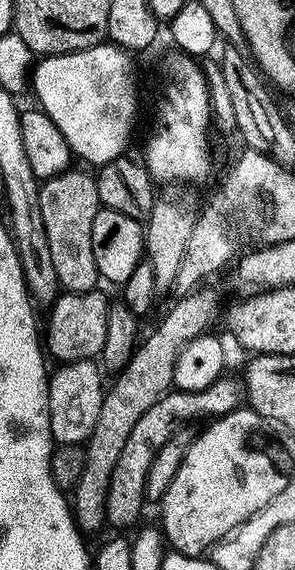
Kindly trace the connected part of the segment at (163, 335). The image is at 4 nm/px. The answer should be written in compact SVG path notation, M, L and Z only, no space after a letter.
M206 290L178 299L180 301L164 321L149 335L148 342L146 337L137 348L128 368L115 378L116 386L107 390L102 415L98 415L98 427L94 427L94 435L86 443L85 470L70 501L74 521L81 525L78 526L85 534L91 535L100 528L105 528L108 519L108 492L112 476L118 467L118 459L122 459L122 451L126 451L126 442L130 440L130 435L134 435L134 427L142 423L142 415L146 415L146 411L150 411L154 403L173 392L180 352L191 341L197 341L211 330L209 328L218 315L220 303L216 294Z

